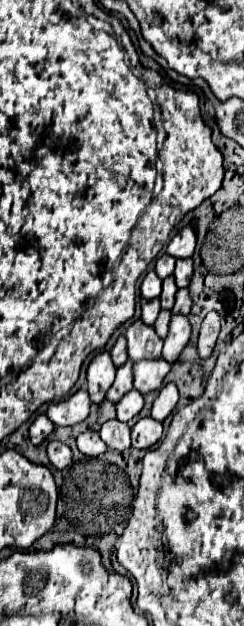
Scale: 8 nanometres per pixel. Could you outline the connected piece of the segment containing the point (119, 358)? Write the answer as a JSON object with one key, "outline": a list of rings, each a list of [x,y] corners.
{"outline":[[[119,335],[113,349],[111,349],[111,357],[113,357],[113,363],[119,367],[127,361],[127,341],[125,341],[125,335]]]}

